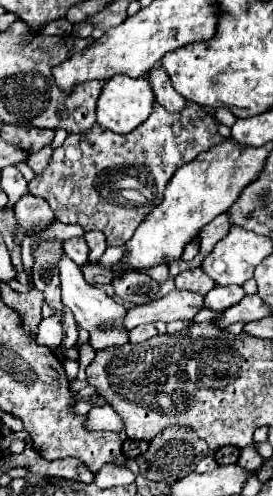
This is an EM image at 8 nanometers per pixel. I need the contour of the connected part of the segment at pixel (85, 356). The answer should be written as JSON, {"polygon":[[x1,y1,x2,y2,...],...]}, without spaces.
{"polygon":[[88,341,79,348,79,354,80,354,80,359,79,359,80,368,76,378,79,380,85,380,86,379,86,372,85,372,86,365,89,365,92,362,96,352,91,348]]}

